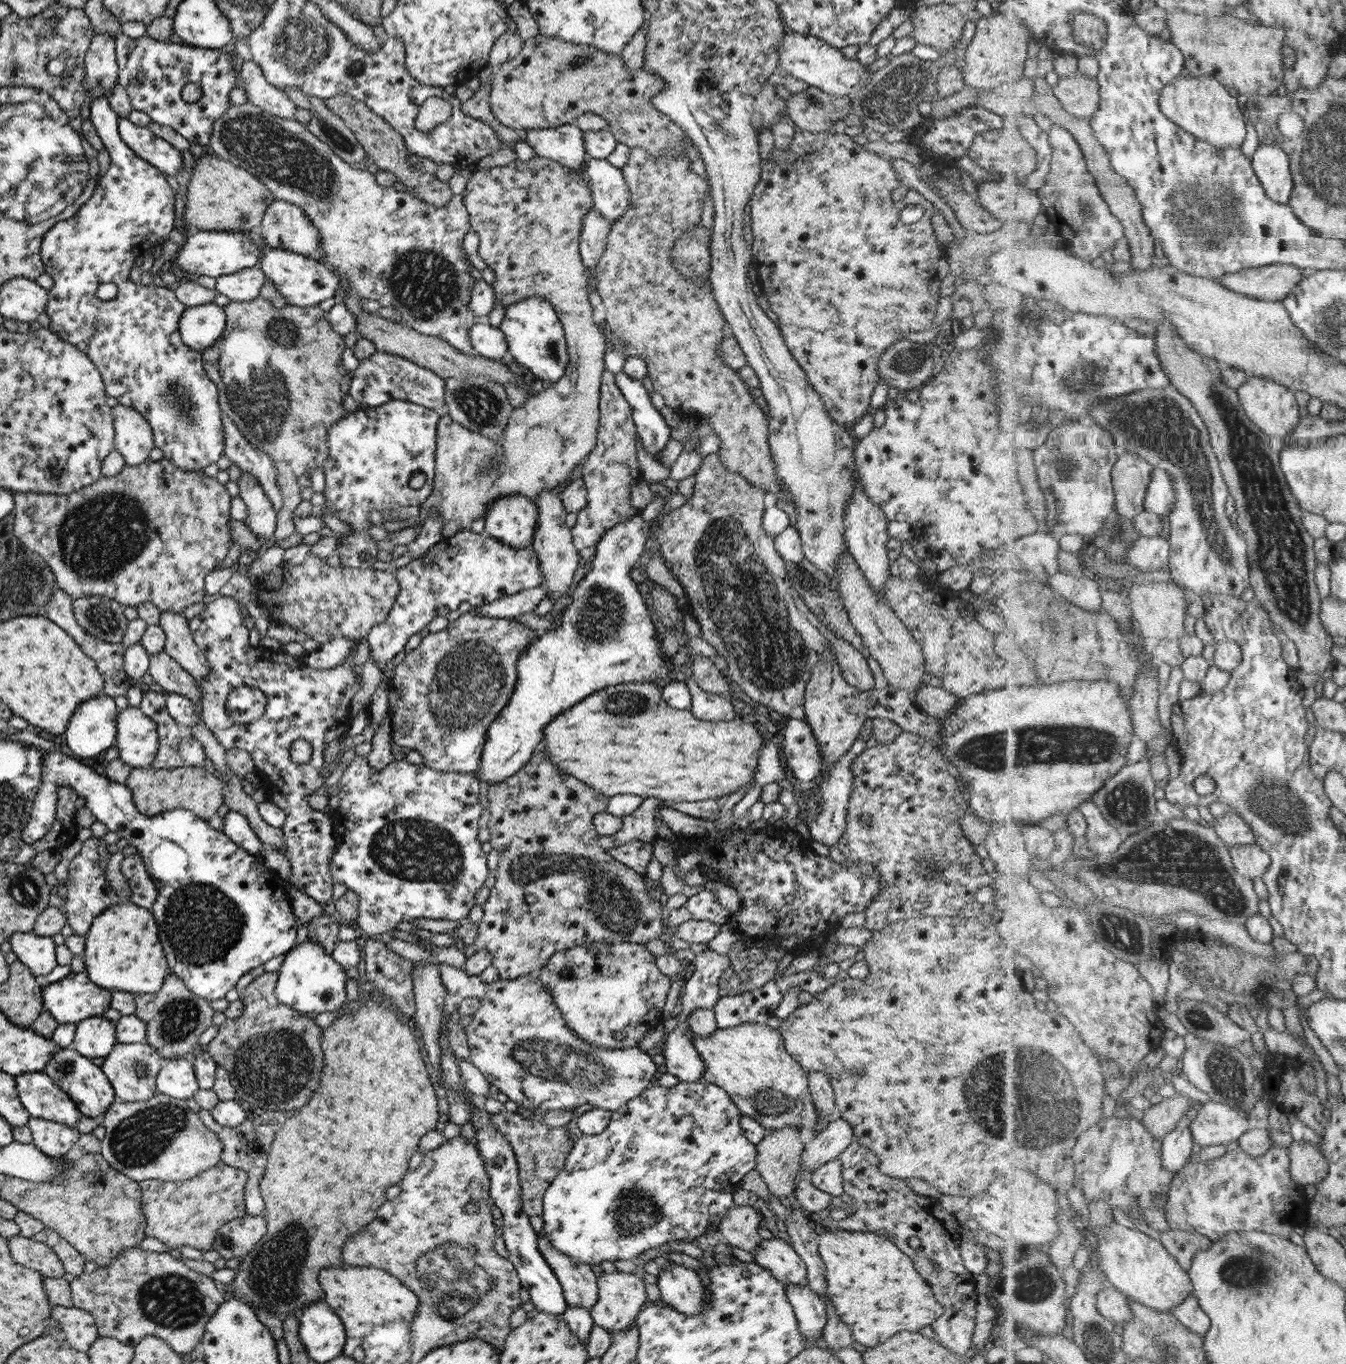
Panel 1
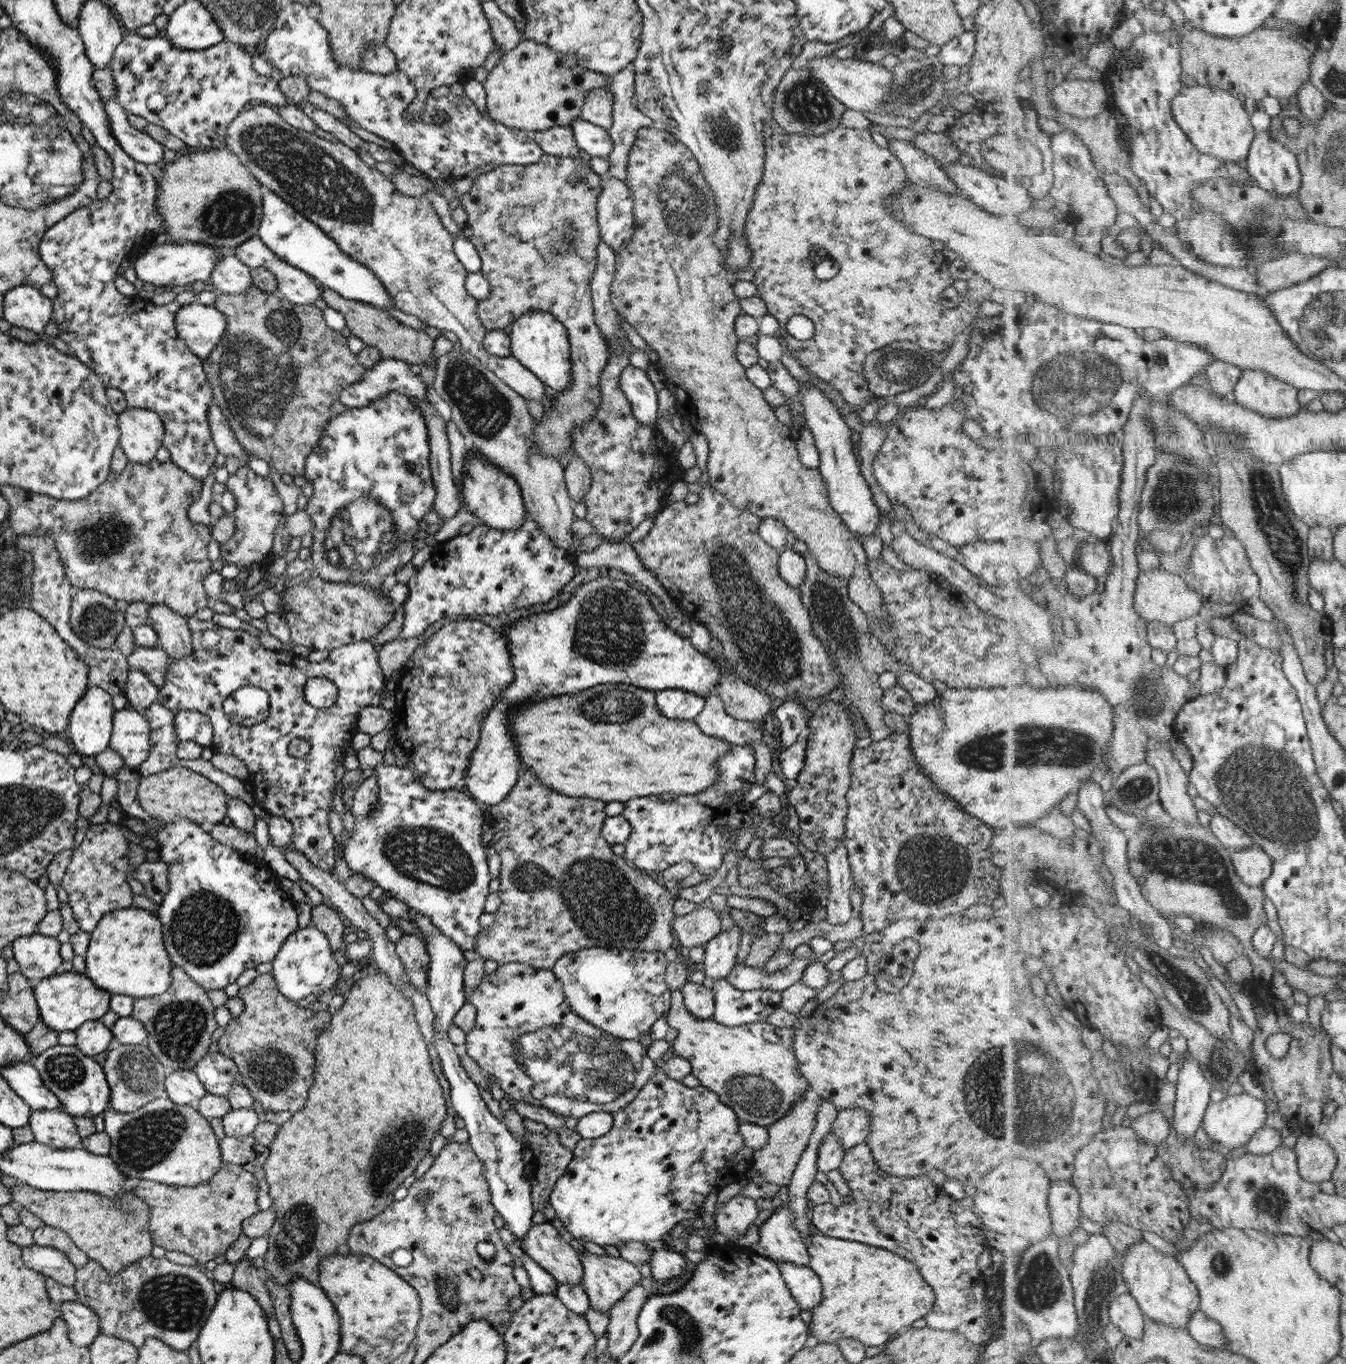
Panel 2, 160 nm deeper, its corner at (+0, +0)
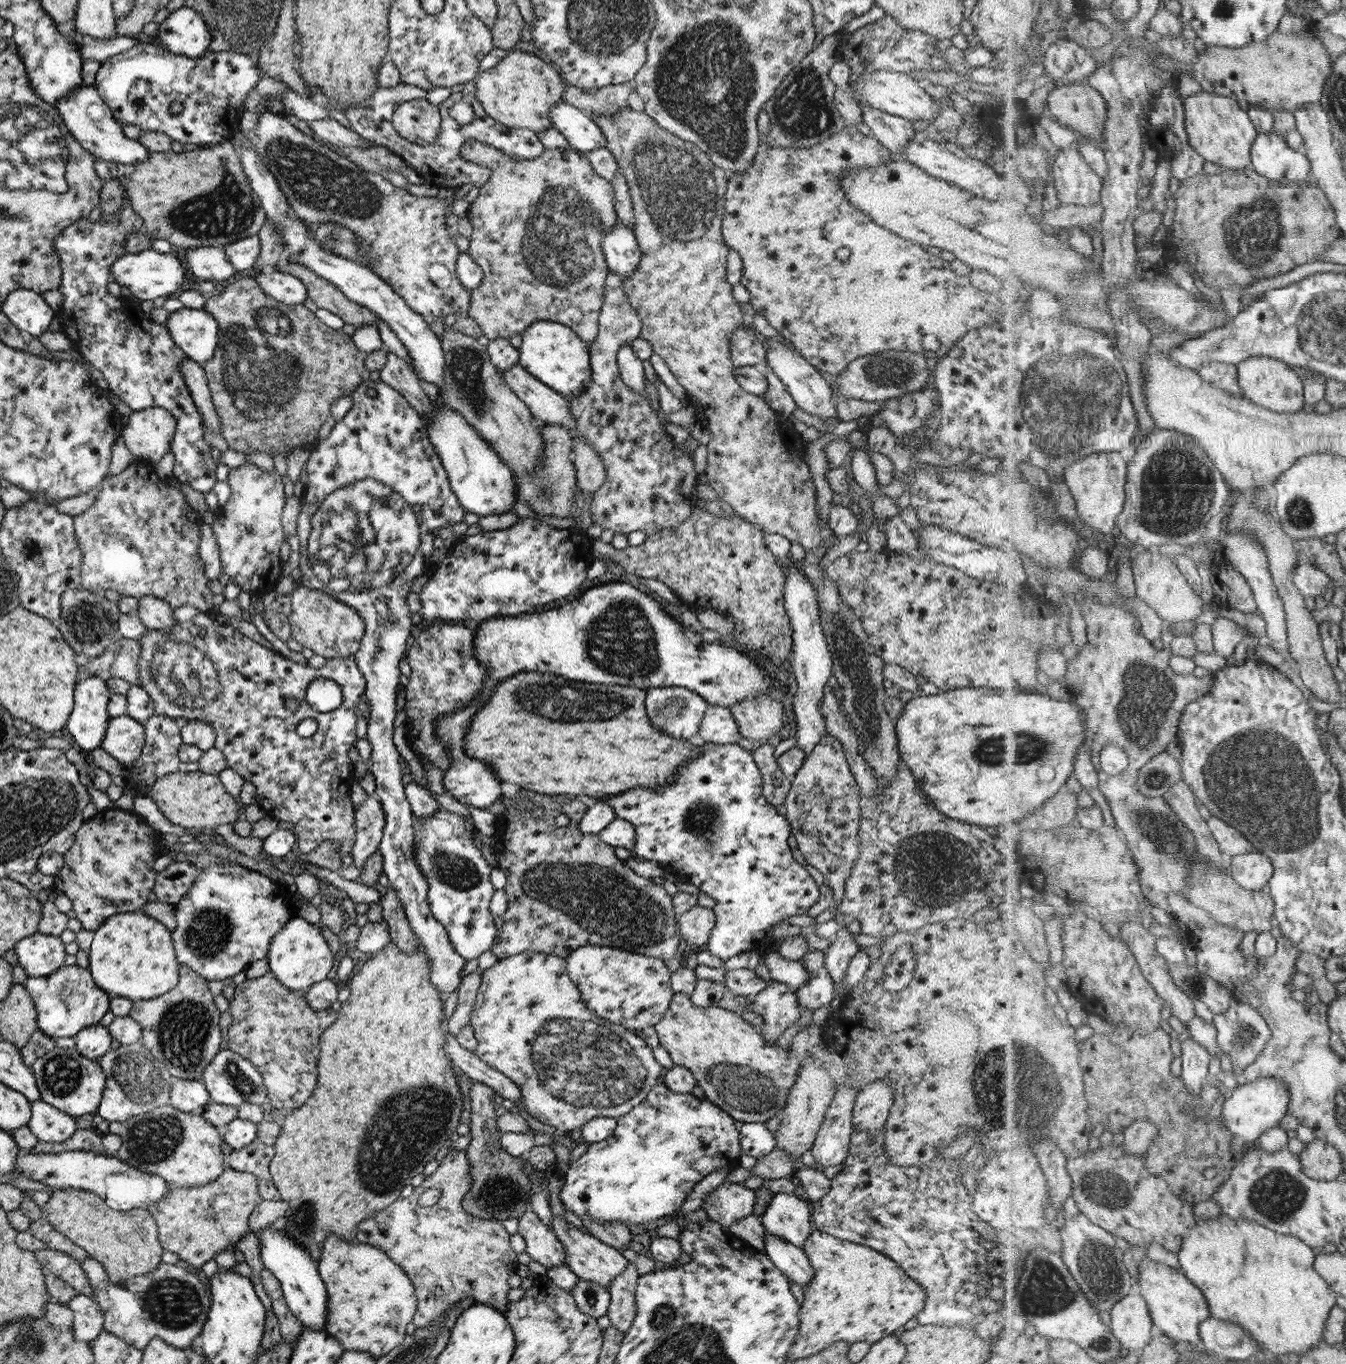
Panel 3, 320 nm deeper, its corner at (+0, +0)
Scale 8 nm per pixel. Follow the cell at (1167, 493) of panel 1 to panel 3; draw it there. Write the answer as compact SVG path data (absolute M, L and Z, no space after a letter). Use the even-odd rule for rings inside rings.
M1169 429L1153 431L1140 438L1134 456L1128 461L1128 501L1118 518L1119 532L1128 541L1149 551L1168 545L1171 540L1185 540L1177 544L1193 545L1203 536L1199 534L1201 530L1193 528L1205 528L1205 524L1225 508L1227 496L1231 494L1225 482L1212 458L1191 435Z

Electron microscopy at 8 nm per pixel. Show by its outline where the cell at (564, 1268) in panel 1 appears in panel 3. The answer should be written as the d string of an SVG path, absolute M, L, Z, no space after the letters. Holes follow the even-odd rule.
M529 1210L517 1219L518 1233L525 1241L524 1251L533 1261L545 1268L564 1264L565 1250L549 1225L541 1223L537 1215Z

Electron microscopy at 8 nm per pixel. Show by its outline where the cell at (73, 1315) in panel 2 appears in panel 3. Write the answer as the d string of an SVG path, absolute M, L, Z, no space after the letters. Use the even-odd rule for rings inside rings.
M76 1294L66 1306L73 1313L73 1338L91 1342L102 1331L103 1317L100 1306L90 1297L79 1294Z

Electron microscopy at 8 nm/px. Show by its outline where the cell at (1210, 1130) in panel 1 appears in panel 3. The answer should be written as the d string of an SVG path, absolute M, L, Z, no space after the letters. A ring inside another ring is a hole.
M1265 1077L1255 1082L1245 1082L1230 1092L1223 1102L1221 1118L1235 1138L1253 1146L1267 1130L1277 1127L1279 1122L1288 1115L1290 1092L1285 1081L1277 1077Z

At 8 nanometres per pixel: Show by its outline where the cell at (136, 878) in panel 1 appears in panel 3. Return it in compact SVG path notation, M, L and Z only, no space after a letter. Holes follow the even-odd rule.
M174 861L161 871L155 871L152 891L156 900L175 906L188 893L202 870L189 861Z

